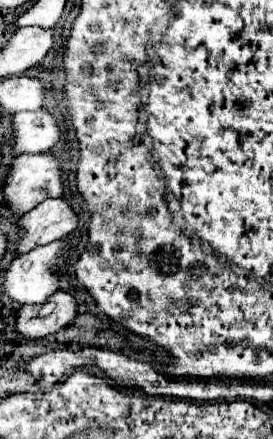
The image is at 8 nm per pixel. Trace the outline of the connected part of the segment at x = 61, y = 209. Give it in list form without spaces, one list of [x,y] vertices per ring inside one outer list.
[[[65,197],[45,199],[19,221],[23,231],[17,251],[27,253],[35,247],[63,239],[77,229],[77,223],[77,213],[71,209]]]

